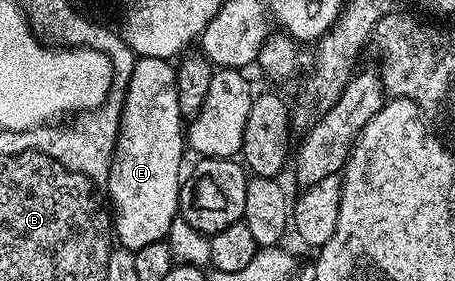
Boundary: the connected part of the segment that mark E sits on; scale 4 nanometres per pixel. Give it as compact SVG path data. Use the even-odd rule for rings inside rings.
M138 58L132 68L132 76L128 80L128 88L123 98L120 129L106 189L115 239L123 249L131 252L163 241L174 220L179 217L178 192L184 178L184 115L182 102L180 97L178 98L178 81L179 75L167 59Z

